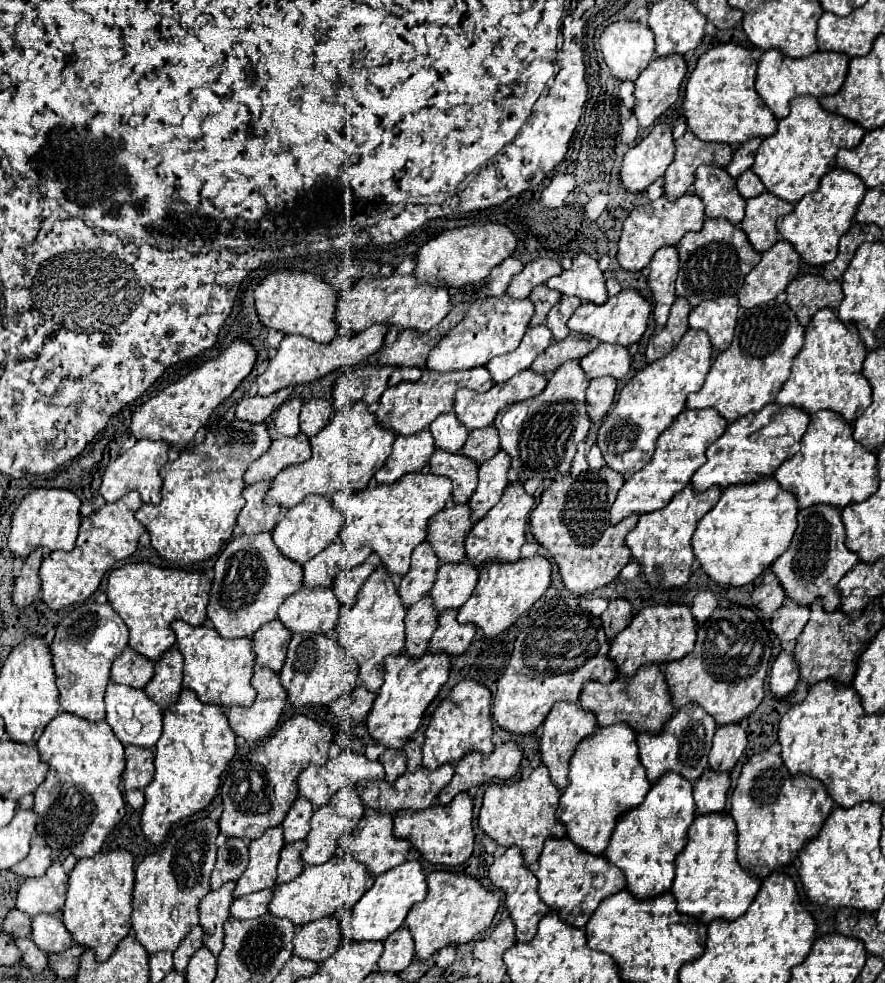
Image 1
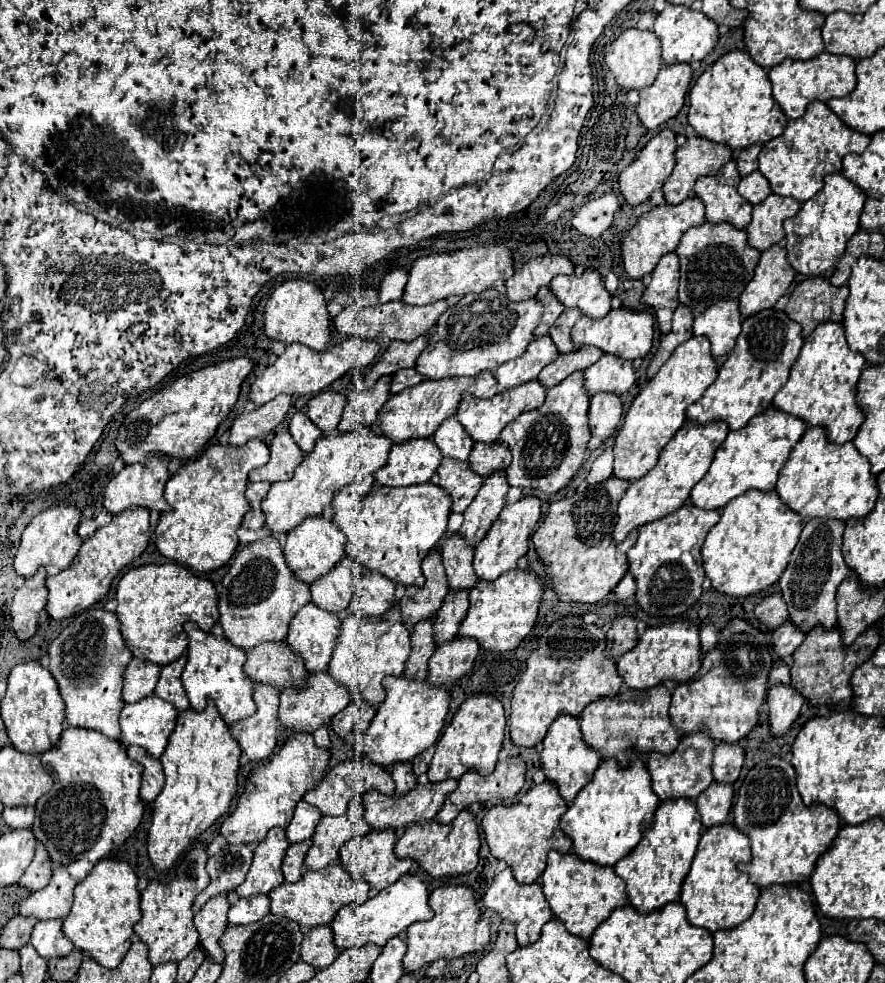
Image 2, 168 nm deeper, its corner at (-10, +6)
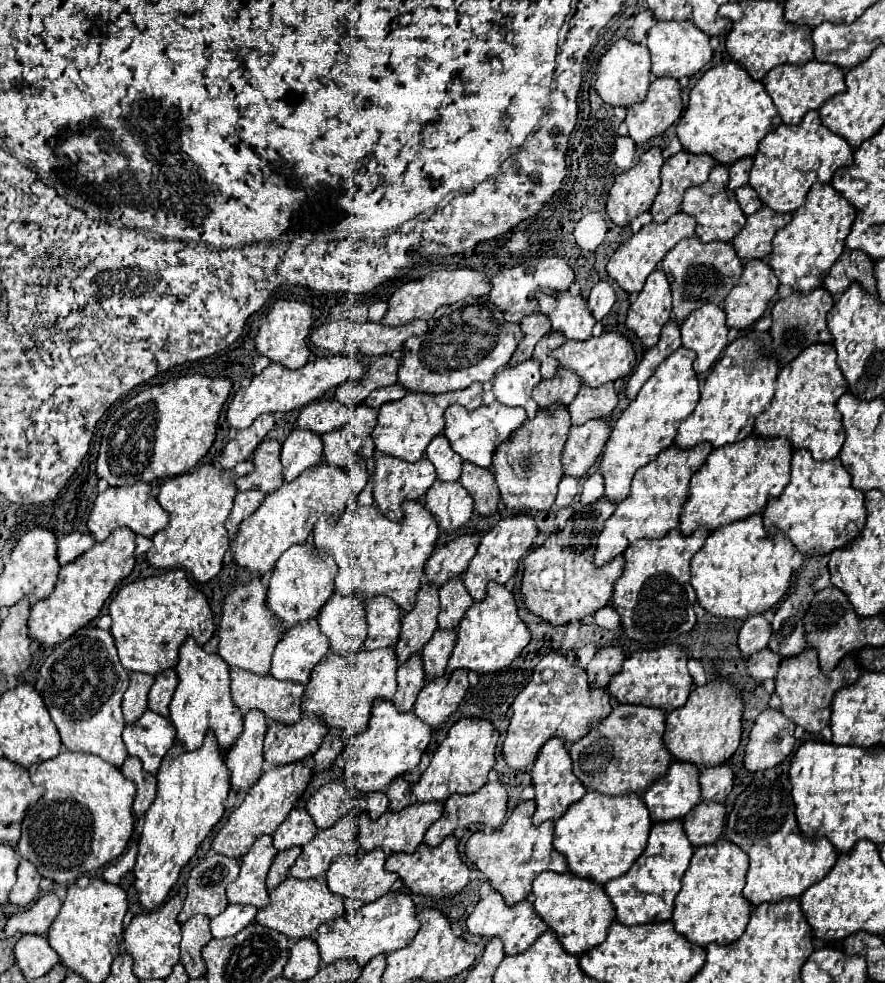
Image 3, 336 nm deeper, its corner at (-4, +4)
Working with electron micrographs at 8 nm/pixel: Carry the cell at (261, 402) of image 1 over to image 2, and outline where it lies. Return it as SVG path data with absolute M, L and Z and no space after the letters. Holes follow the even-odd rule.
M279 394L279 398L273 398L265 406L255 408L249 414L241 414L239 418L235 418L235 422L231 426L229 444L243 446L253 438L263 440L275 426L279 426L283 422L283 418L289 410L289 404L291 404L291 396Z

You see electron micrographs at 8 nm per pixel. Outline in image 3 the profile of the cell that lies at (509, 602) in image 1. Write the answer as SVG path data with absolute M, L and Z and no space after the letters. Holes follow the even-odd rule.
M489 582L487 596L479 602L473 602L457 626L457 644L449 658L447 672L453 672L457 668L473 670L477 674L503 670L517 656L521 656L529 640L531 640L529 628L517 614L517 604L513 594L505 586L497 582Z

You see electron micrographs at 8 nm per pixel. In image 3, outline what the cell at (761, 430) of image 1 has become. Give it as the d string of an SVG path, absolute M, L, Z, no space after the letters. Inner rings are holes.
M751 434L745 440L715 448L689 482L689 498L683 504L679 530L683 530L683 534L691 534L699 526L715 530L761 512L767 498L779 496L789 484L791 454L793 446L785 436L761 438Z

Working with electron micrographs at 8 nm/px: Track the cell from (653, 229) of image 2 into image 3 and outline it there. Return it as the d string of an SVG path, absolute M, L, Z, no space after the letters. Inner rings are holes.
M677 212L673 218L669 218L667 222L659 224L659 222L649 222L647 226L643 226L637 234L633 234L625 244L621 244L615 254L611 256L609 264L607 264L607 274L625 290L625 292L639 292L645 284L645 278L661 264L661 260L665 258L665 254L681 240L687 236L695 234L695 220L693 216L685 214L685 212Z

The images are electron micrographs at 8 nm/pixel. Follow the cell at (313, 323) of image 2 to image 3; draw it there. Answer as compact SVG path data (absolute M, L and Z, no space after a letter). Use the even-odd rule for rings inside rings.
M279 298L275 300L271 312L267 314L265 322L259 328L259 334L255 338L257 352L261 356L267 356L273 362L281 362L287 368L301 368L307 364L311 348L309 348L309 334L313 326L313 308L307 302L299 300L289 300L289 298Z

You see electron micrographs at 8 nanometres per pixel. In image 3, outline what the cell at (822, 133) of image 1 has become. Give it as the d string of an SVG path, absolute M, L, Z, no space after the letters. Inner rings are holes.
M809 110L797 126L781 124L759 142L759 150L753 156L749 184L759 192L765 206L775 212L793 212L805 204L811 184L831 182L833 172L849 164L853 164L853 148L849 142L825 128L817 110Z

